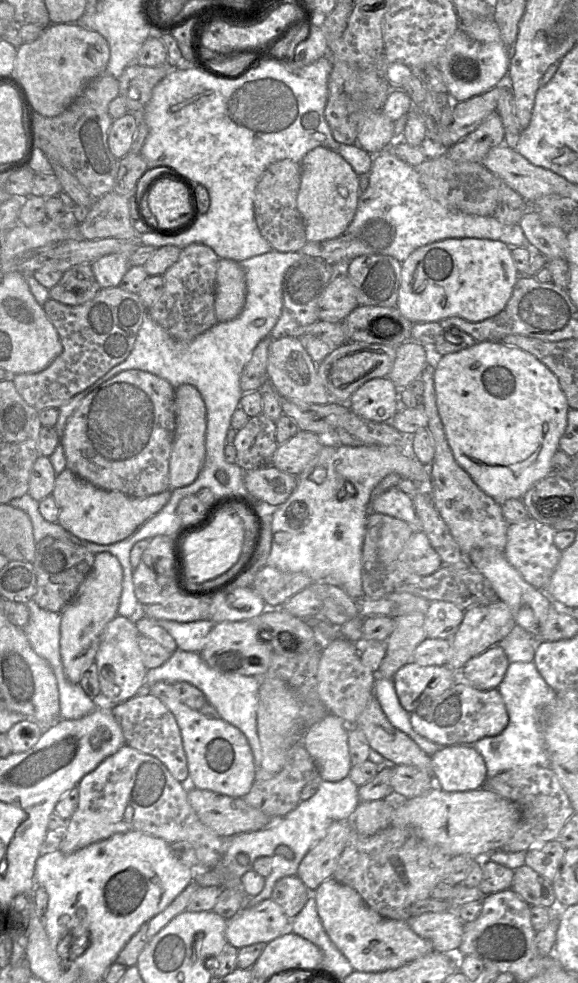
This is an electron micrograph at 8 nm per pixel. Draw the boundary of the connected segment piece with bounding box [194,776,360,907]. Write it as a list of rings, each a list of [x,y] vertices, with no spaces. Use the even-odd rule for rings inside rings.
[[[347,776],[338,782],[329,782],[320,779],[319,788],[311,798],[301,801],[299,805],[281,818],[273,818],[270,826],[257,831],[234,835],[226,839],[225,852],[221,862],[212,869],[196,870],[194,881],[200,886],[240,886],[241,877],[249,870],[255,860],[261,856],[271,858],[272,871],[265,878],[263,890],[256,896],[245,897],[243,907],[252,907],[265,899],[271,898],[273,889],[278,880],[286,876],[297,874],[298,867],[314,846],[325,837],[330,825],[336,821],[350,821],[355,809],[360,803],[358,786]],[[280,845],[288,846],[293,851],[293,858],[288,860],[276,853]]]

